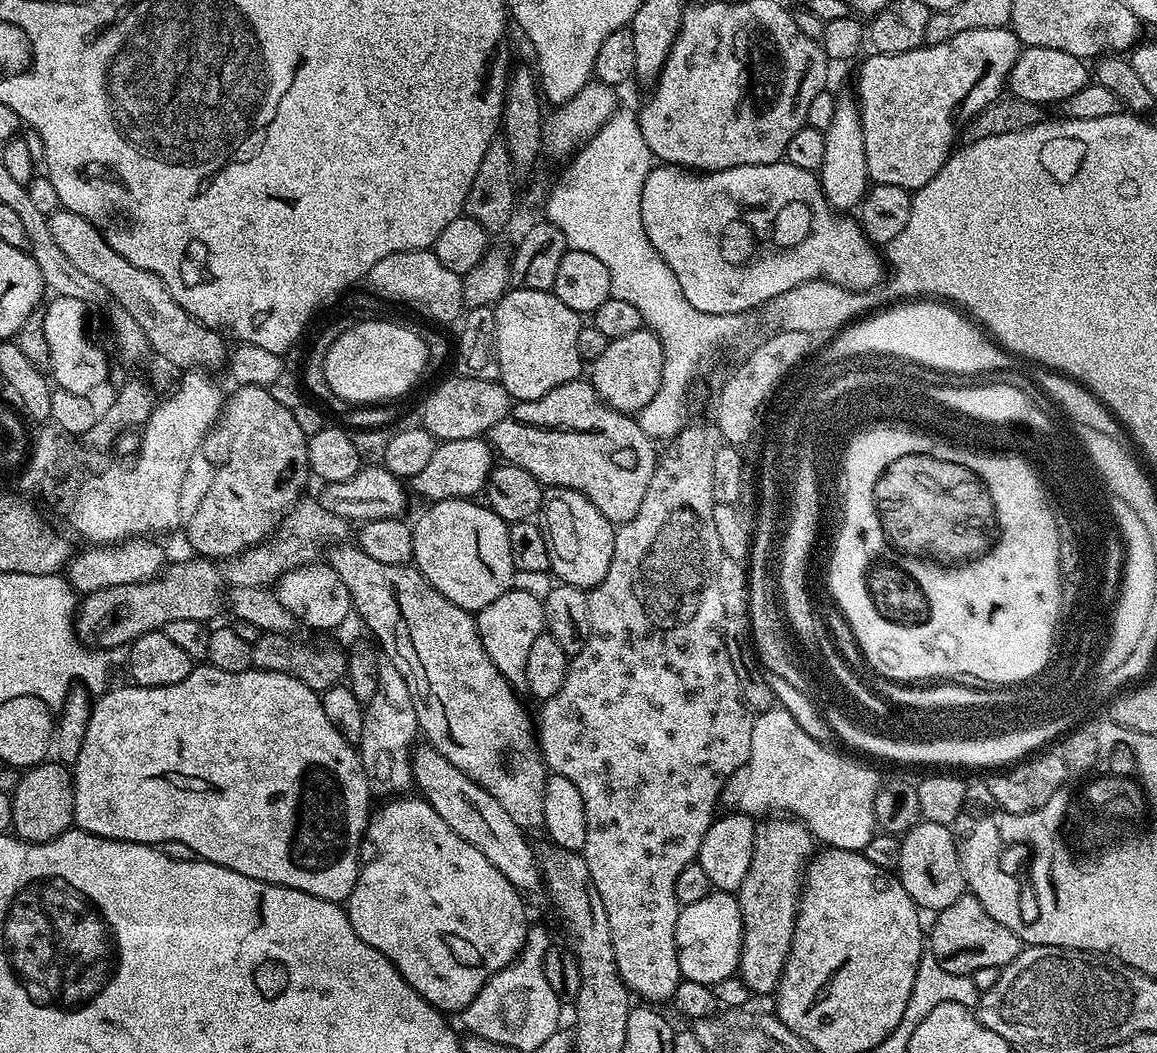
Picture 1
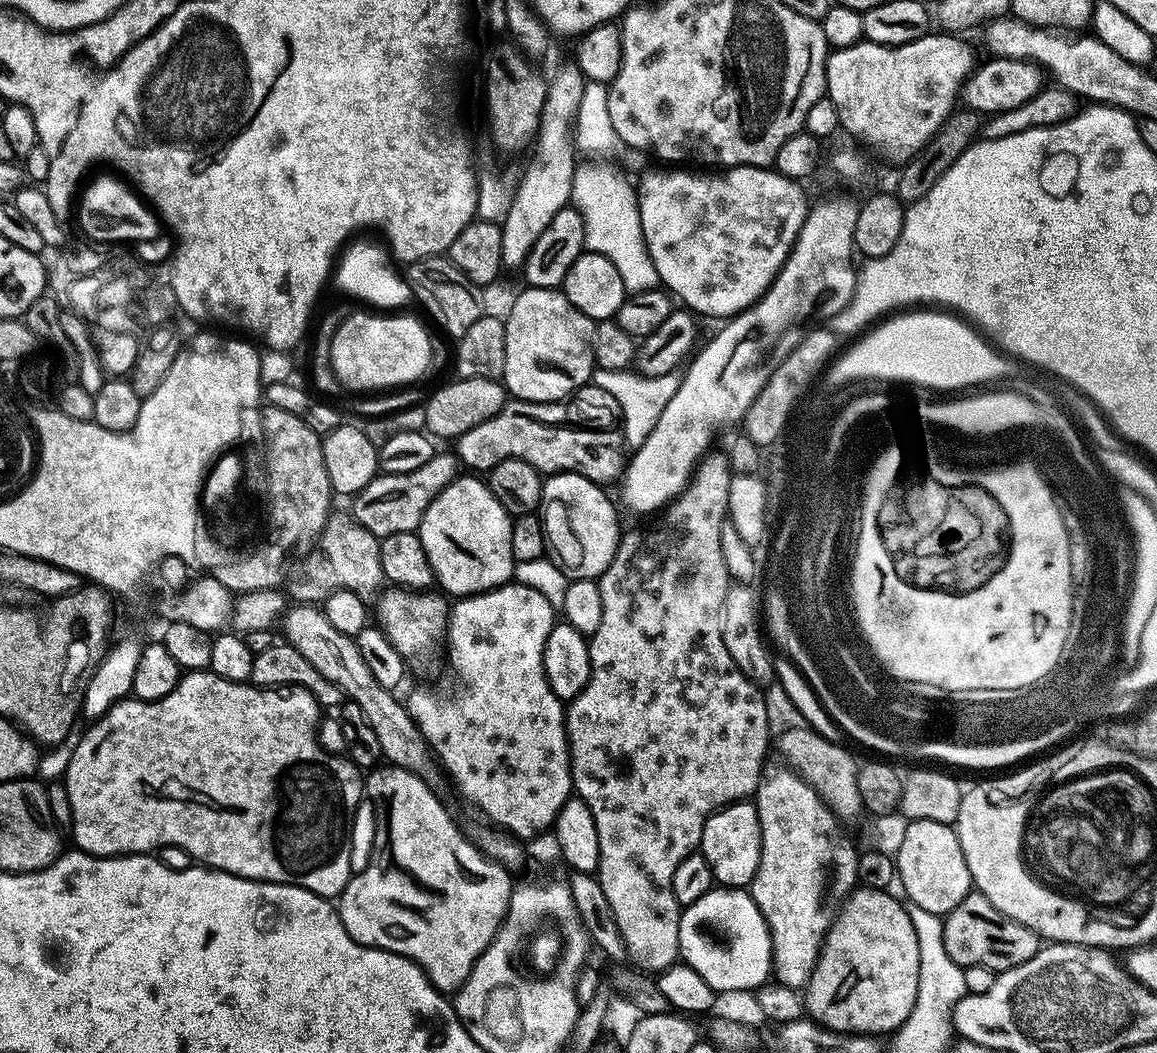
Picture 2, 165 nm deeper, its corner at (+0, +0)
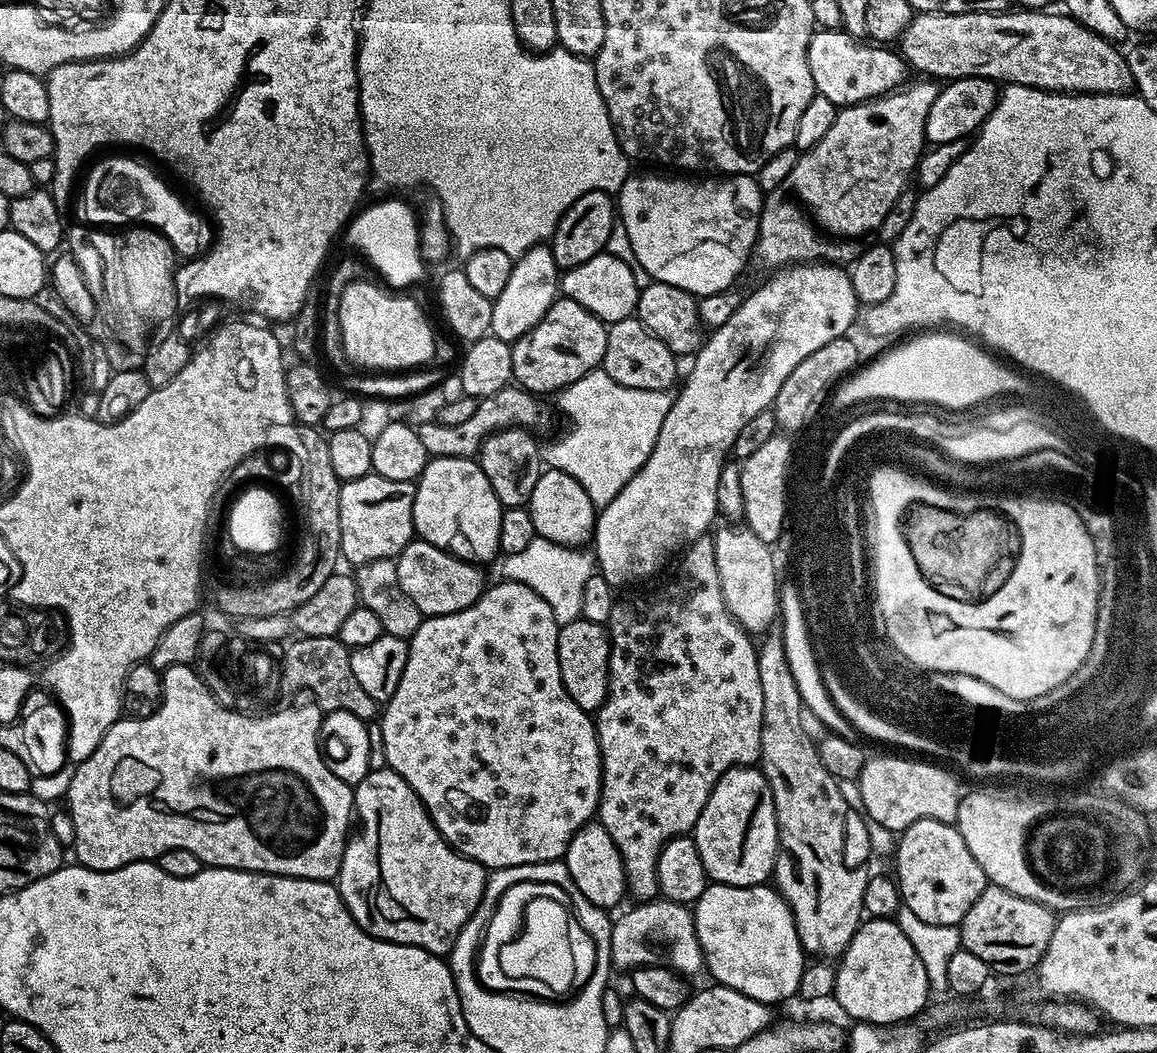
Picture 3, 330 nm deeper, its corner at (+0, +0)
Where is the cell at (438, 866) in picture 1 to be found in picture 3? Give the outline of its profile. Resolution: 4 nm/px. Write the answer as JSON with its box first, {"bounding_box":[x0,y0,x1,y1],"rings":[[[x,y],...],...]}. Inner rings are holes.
{"bounding_box":[338,766,486,957],"rings":[[[387,766],[377,768],[369,771],[368,776],[354,788],[354,816],[364,829],[357,840],[356,837],[349,839],[344,847],[338,877],[340,896],[366,934],[379,940],[389,940],[391,944],[409,944],[424,948],[438,957],[447,957],[460,931],[476,913],[476,907],[484,897],[486,870],[445,840],[418,794],[414,794],[412,787],[398,773]]]}

